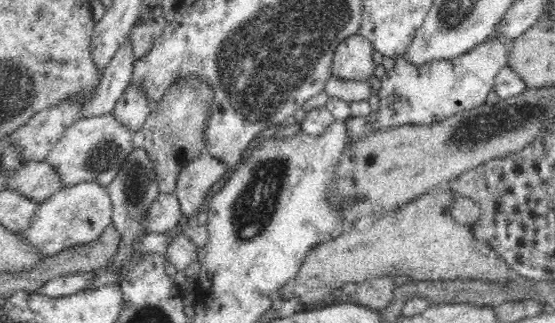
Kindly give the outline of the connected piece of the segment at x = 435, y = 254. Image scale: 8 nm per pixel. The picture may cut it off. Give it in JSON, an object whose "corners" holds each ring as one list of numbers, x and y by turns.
{"corners":[[449,184,436,187,424,195,404,204,404,207,395,209,383,215,375,221,367,230,358,231,354,227,350,231,343,231,336,239,319,243,313,247,308,255,302,260,299,272,290,281,287,281,277,291,277,296,284,300,298,299,299,303,312,305,322,301,323,297,332,293,345,283,362,283,368,278,396,277,396,275,408,275,412,280,418,281,450,281,456,278,491,281,491,283,502,282,502,277,511,270,511,267,484,242,478,240,473,230,468,225,462,226,454,221,451,214,453,199,459,193,454,191]]}

